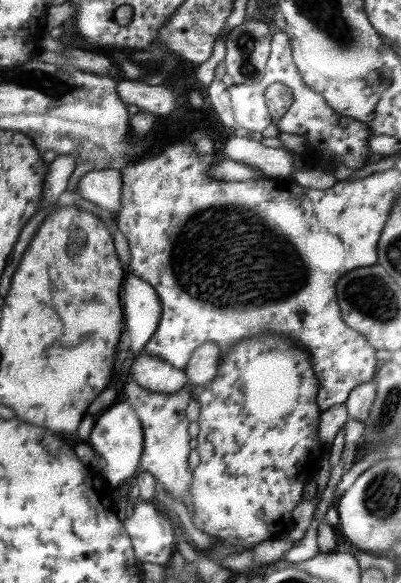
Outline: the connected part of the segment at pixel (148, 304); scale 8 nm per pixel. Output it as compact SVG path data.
M127 273L126 277L121 303L131 349L137 354L153 337L161 319L162 305L157 292L147 281L131 273Z

